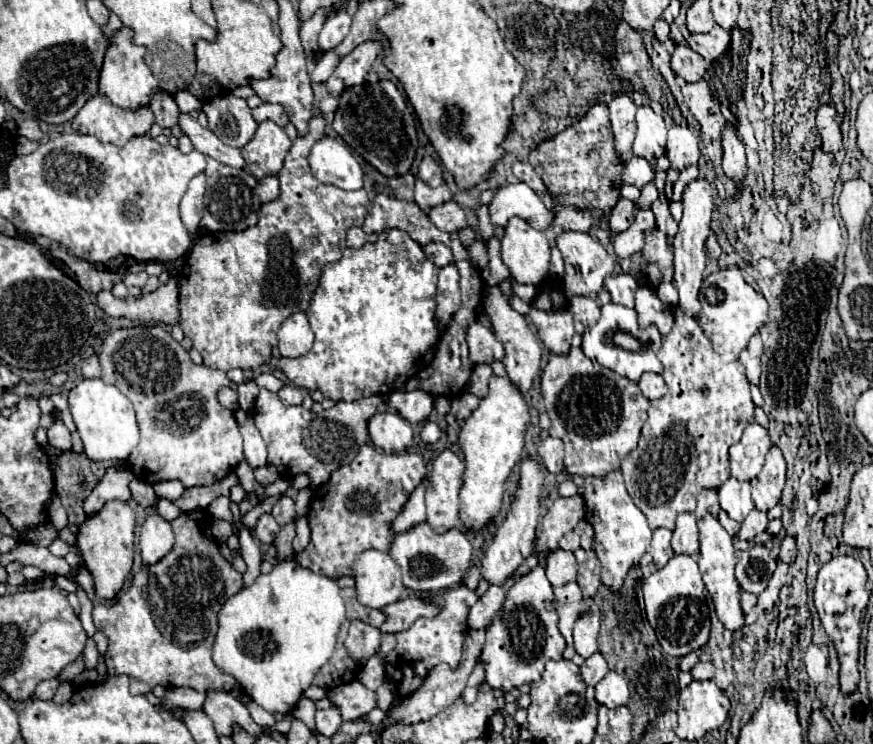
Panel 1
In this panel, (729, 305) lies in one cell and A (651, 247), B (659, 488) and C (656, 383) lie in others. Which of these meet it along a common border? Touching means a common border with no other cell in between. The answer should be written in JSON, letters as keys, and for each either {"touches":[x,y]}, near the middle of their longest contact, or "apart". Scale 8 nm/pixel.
{"A":"apart","B":{"touches":[711,346]},"C":"apart"}

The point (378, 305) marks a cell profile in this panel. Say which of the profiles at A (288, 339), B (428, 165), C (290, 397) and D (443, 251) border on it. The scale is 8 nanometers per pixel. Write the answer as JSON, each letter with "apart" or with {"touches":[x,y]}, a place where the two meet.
{"A":{"touches":[312,343]},"B":"apart","C":{"touches":[297,386]},"D":{"touches":[428,259]}}

